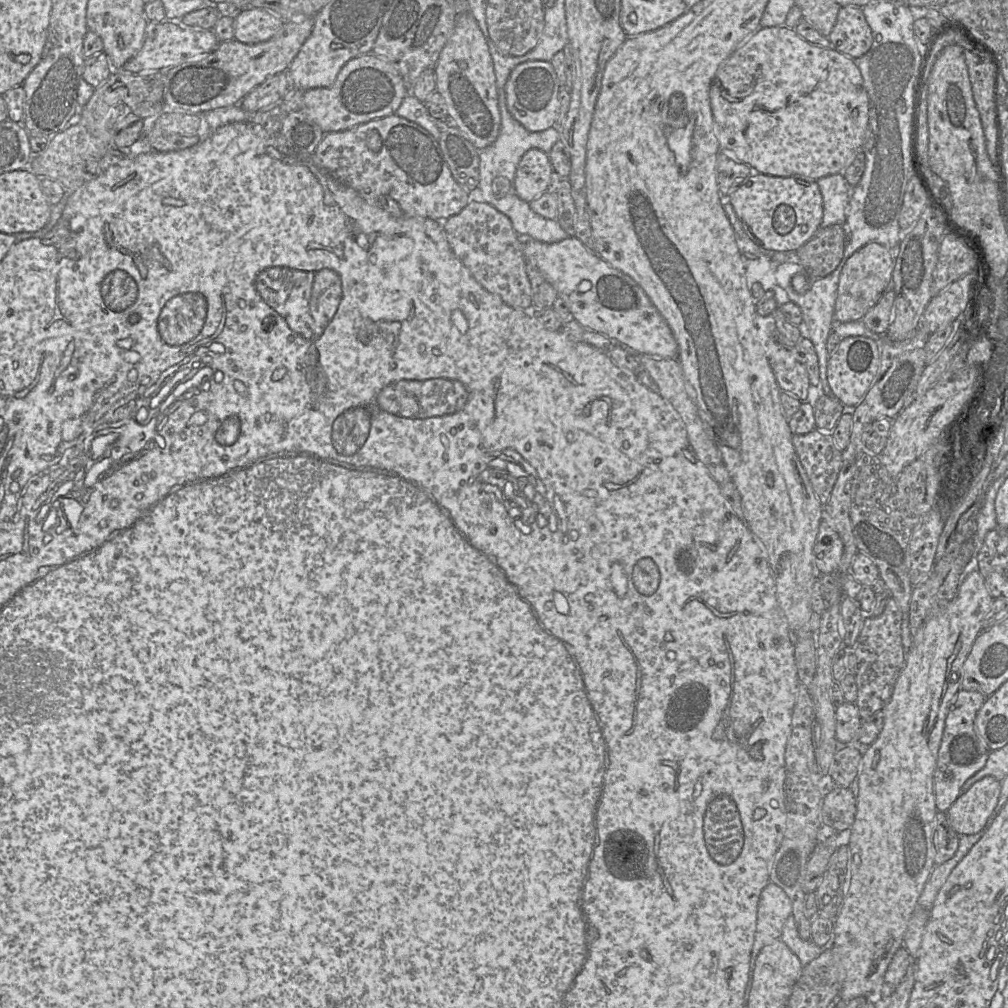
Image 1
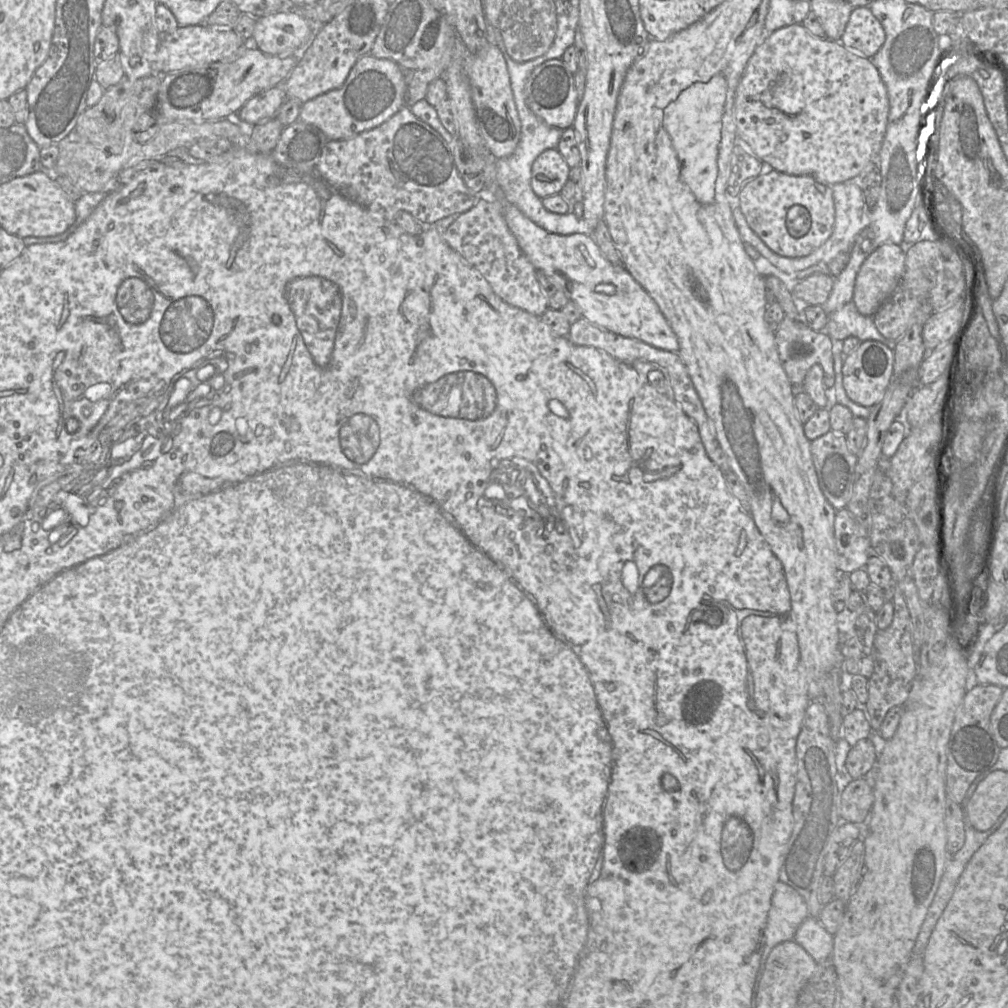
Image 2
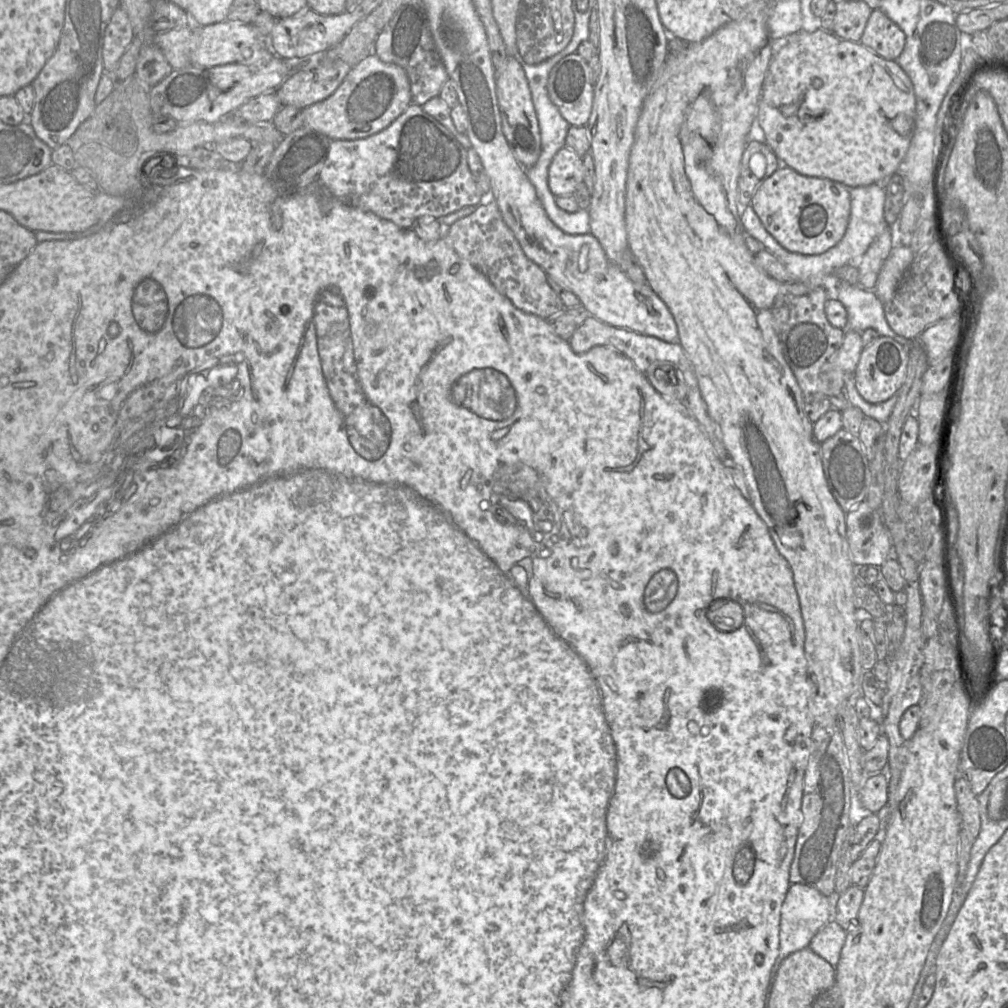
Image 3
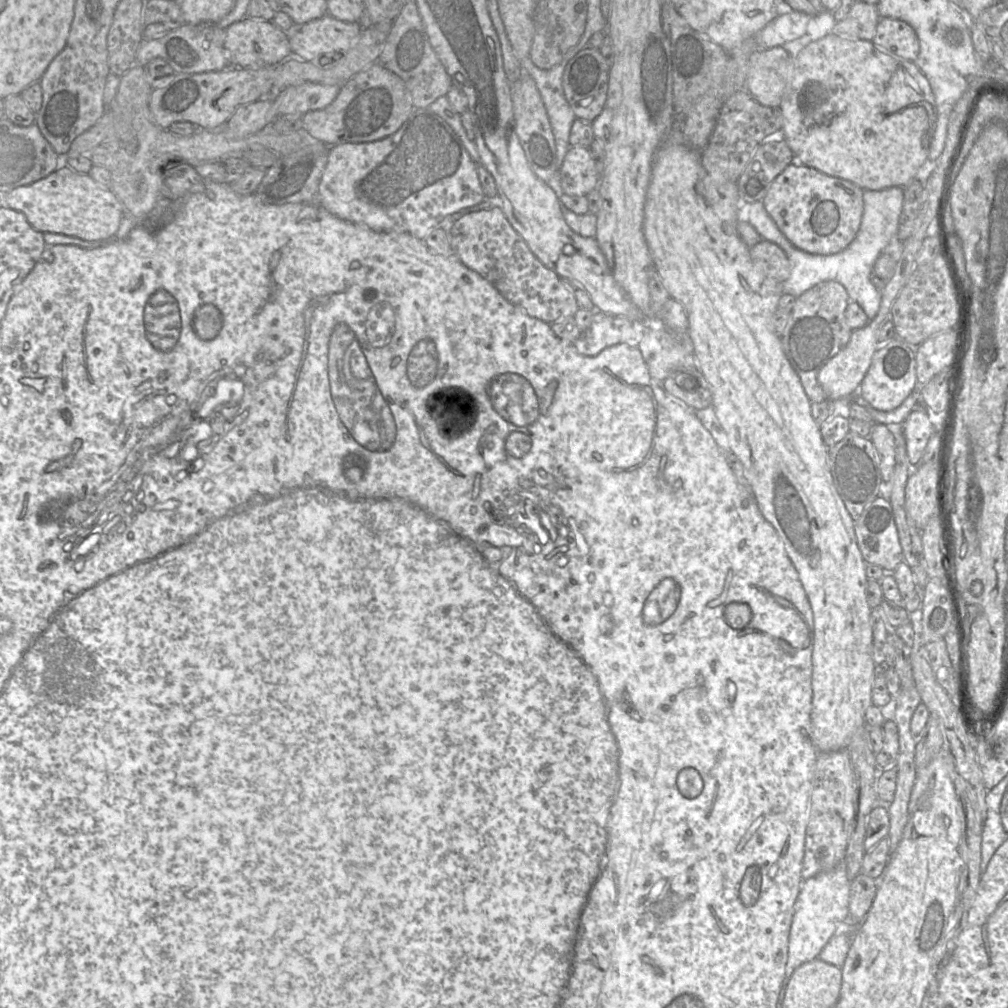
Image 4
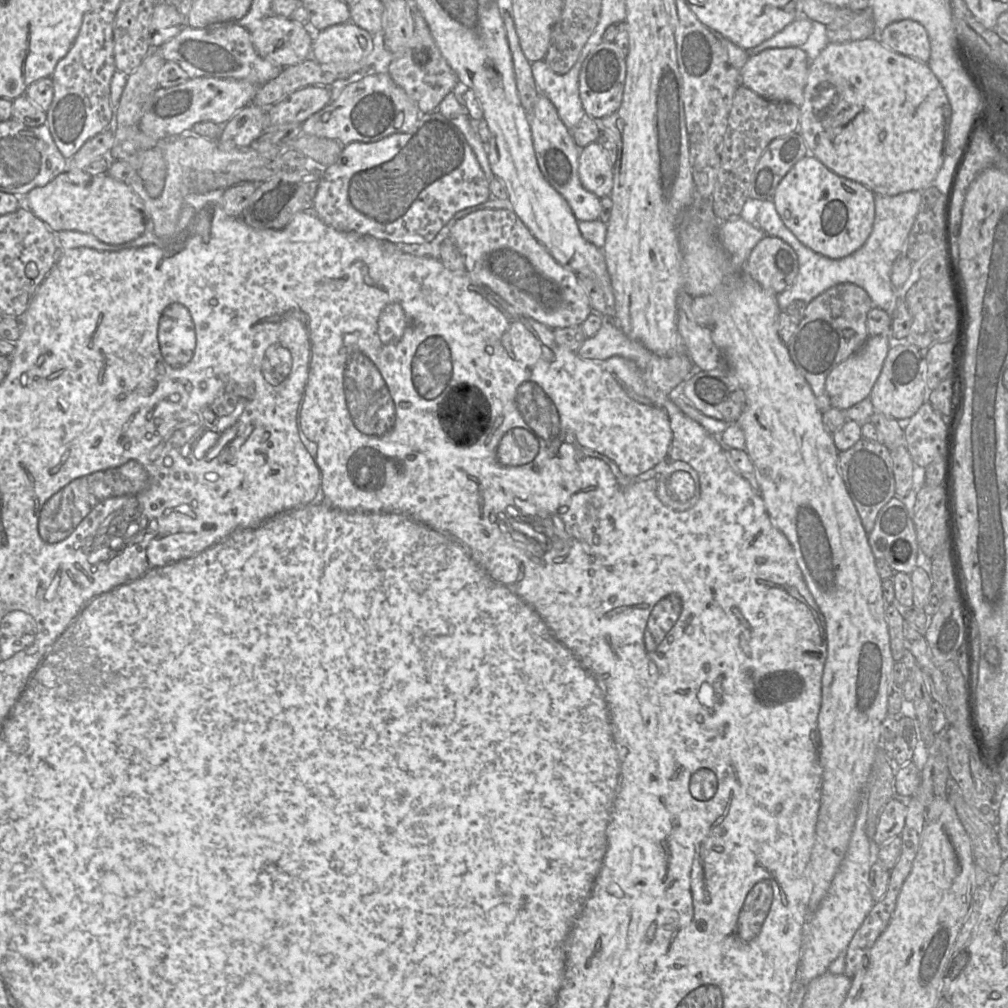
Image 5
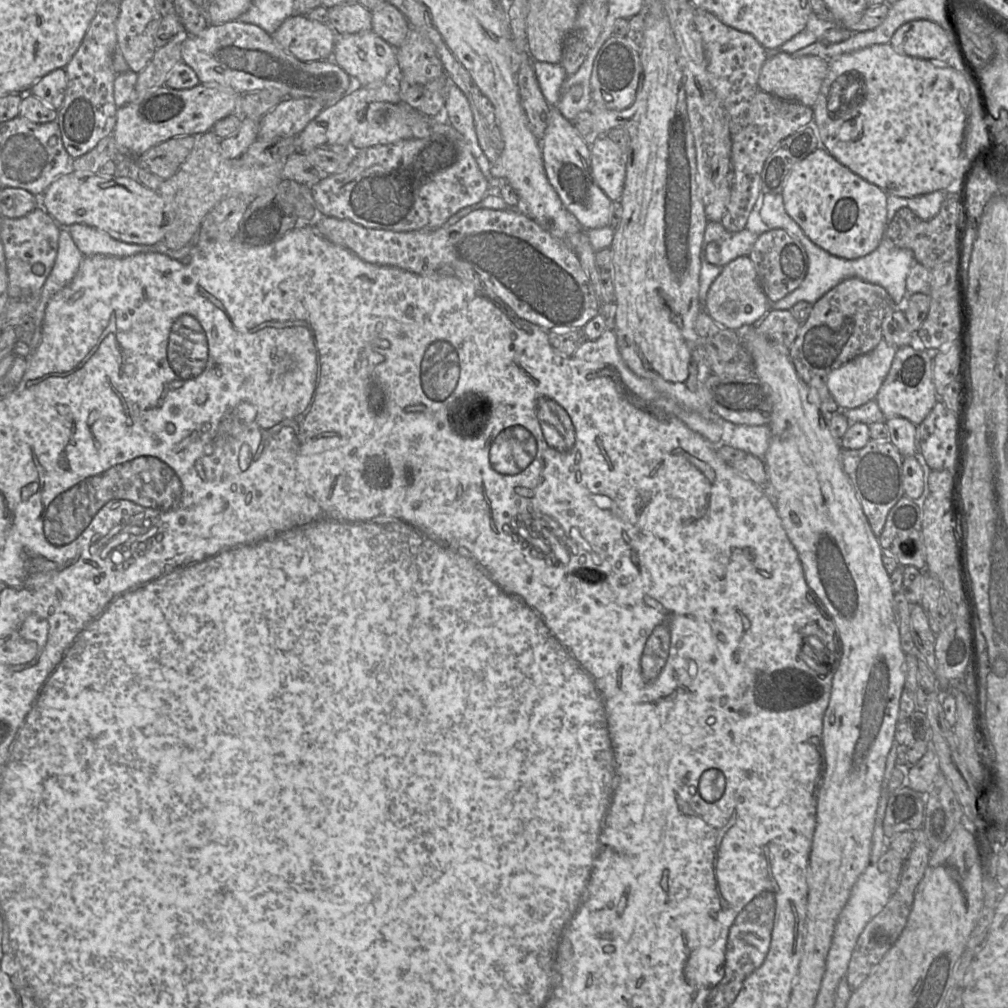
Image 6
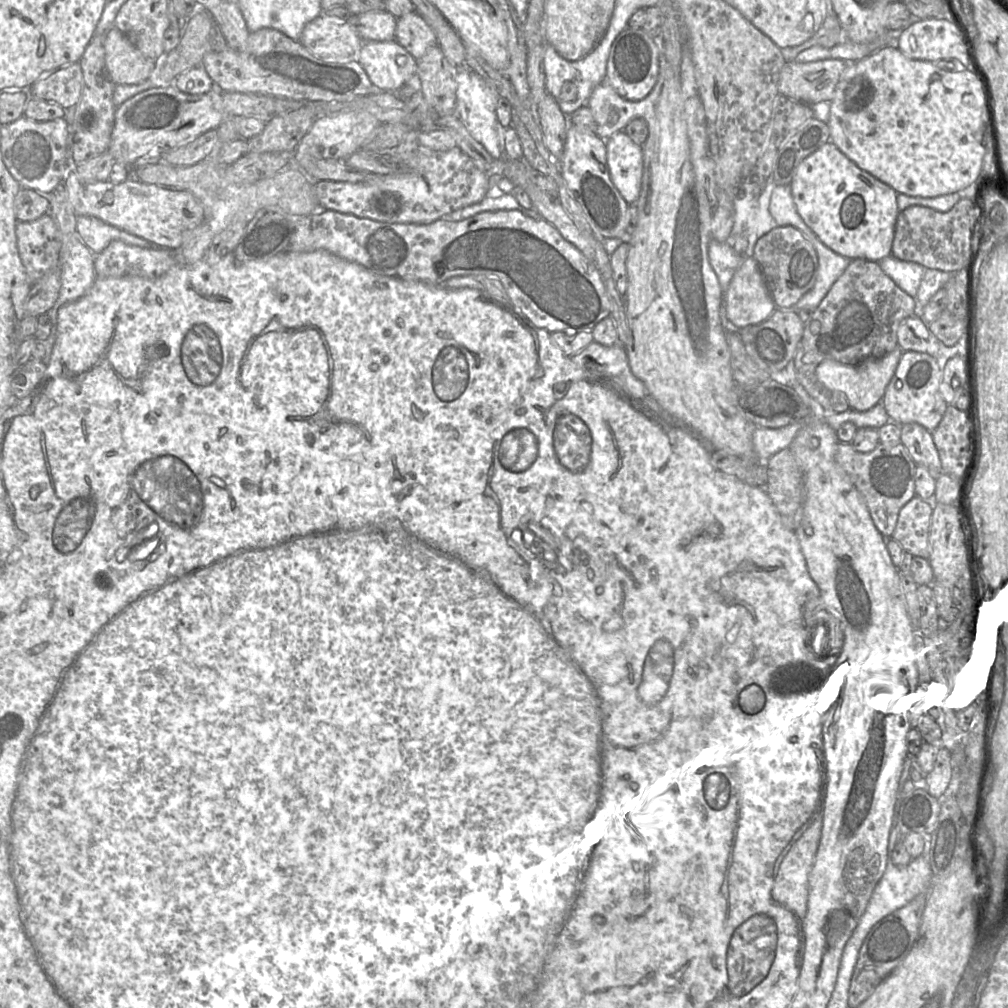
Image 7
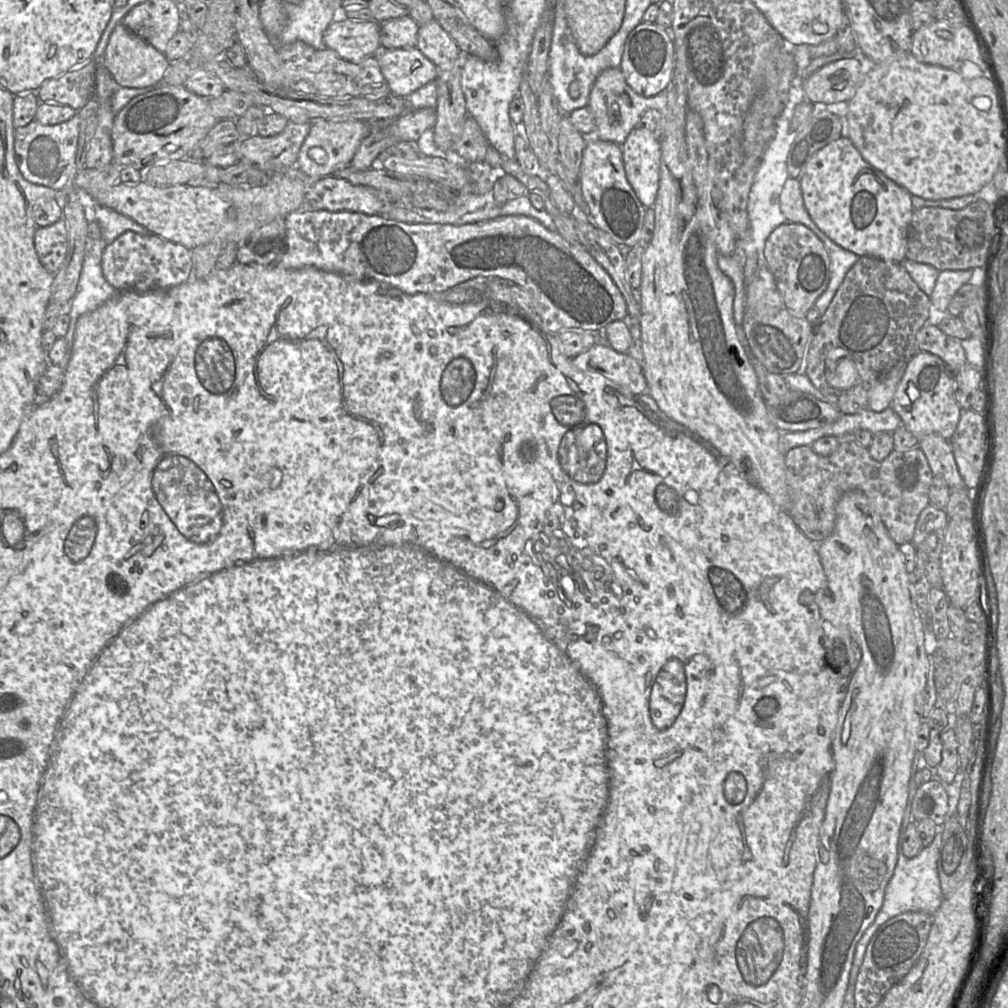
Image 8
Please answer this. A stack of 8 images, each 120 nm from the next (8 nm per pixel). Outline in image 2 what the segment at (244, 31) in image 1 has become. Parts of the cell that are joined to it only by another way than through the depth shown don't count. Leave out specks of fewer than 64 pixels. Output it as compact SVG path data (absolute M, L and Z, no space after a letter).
M291 8L258 17L246 47L257 47L265 54L288 56L301 47L312 33L309 23Z

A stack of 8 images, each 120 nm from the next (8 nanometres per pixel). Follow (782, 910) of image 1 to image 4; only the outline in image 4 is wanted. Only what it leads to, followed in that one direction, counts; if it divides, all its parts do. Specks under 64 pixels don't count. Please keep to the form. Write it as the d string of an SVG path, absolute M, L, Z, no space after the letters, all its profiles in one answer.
M844 861L835 869L803 880L796 900L788 939L786 978L805 962L818 958L830 938L849 922L849 897L851 880Z

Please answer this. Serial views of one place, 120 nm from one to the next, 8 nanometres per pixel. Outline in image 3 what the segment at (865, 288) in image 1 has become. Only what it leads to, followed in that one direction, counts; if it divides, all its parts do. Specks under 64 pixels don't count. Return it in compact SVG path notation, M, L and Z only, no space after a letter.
M892 247L874 287L874 293L883 304L890 302L894 297L913 259L914 253L910 247Z

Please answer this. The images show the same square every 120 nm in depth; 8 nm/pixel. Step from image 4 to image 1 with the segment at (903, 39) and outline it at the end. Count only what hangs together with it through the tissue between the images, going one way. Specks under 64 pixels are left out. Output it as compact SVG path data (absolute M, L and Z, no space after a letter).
M841 6L827 38L835 50L851 59L863 57L873 43L871 29L858 6Z

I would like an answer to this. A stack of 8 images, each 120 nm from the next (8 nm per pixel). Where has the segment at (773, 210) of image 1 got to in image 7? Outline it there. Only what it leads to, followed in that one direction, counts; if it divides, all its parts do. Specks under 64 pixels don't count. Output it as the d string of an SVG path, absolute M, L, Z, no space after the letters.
M831 141L799 164L790 187L798 214L828 248L851 260L878 262L892 255L898 193L859 168Z

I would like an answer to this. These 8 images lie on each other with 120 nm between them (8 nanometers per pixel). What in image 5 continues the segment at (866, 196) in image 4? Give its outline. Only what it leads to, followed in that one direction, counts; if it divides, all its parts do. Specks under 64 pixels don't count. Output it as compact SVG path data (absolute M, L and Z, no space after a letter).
M909 191L894 196L875 194L875 218L872 232L866 242L846 257L831 259L802 244L785 226L773 201L763 200L756 217L757 226L766 235L778 237L789 244L797 254L799 262L799 271L793 284L777 294L779 309L784 311L794 300L809 303L837 284L851 283L868 293L875 308L883 309L892 315L898 303L898 292L891 282L892 265L900 255L906 255L908 236L915 222L920 202L921 192L919 191Z

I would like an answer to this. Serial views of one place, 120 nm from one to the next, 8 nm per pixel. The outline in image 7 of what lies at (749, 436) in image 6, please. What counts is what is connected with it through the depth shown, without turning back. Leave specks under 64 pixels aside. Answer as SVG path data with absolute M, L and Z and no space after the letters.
M799 420L782 428L757 427L753 432L756 457L767 462L775 454L789 448L799 430L804 426L804 420Z

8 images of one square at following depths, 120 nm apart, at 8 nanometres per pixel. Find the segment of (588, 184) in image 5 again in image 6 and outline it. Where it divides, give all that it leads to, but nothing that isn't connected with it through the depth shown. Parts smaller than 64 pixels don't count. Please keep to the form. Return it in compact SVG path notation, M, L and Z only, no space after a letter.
M605 136L591 146L592 176L611 201L619 201L626 176L627 151Z

